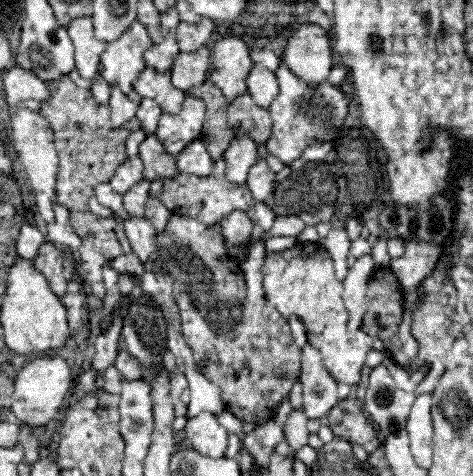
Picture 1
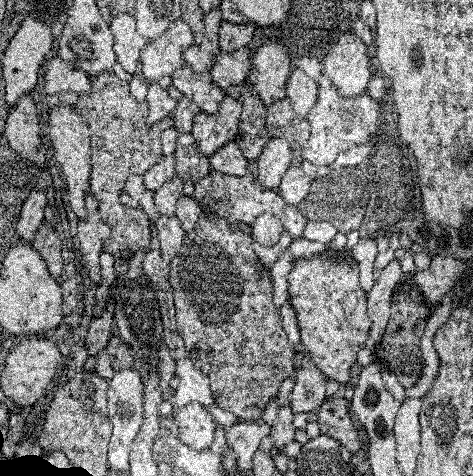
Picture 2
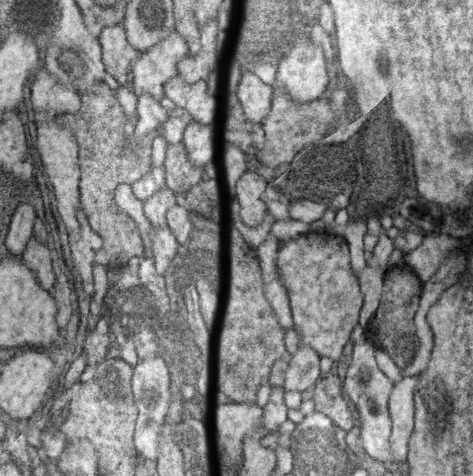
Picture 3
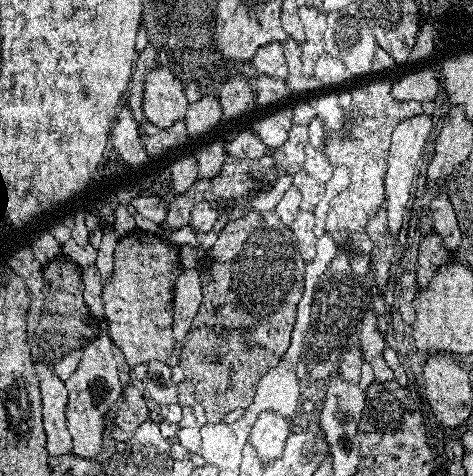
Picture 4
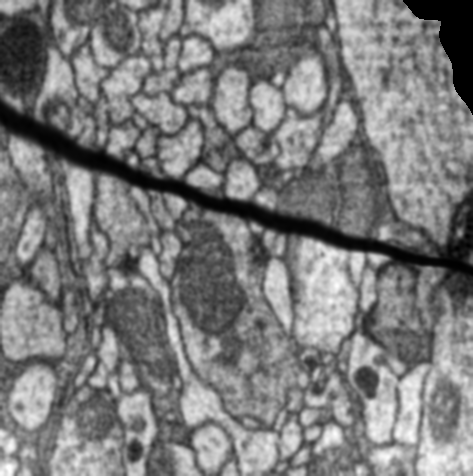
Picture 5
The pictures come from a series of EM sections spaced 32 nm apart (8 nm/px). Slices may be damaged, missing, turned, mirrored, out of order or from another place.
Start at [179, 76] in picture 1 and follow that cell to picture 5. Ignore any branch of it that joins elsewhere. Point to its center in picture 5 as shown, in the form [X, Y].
[197, 87]

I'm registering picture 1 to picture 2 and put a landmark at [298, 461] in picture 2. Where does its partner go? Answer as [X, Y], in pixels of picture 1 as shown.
[314, 465]

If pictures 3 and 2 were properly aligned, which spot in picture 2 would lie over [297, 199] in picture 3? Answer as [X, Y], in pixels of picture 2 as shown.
[314, 220]

